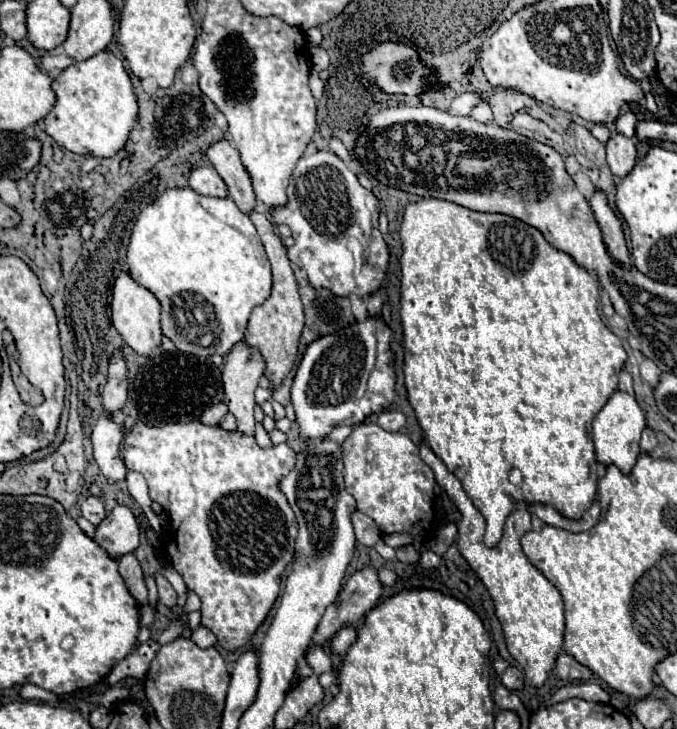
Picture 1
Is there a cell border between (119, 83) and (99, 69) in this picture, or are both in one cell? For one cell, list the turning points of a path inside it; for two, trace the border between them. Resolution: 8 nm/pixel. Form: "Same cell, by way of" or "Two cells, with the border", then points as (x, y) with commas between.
Same cell, by way of (111, 74)

